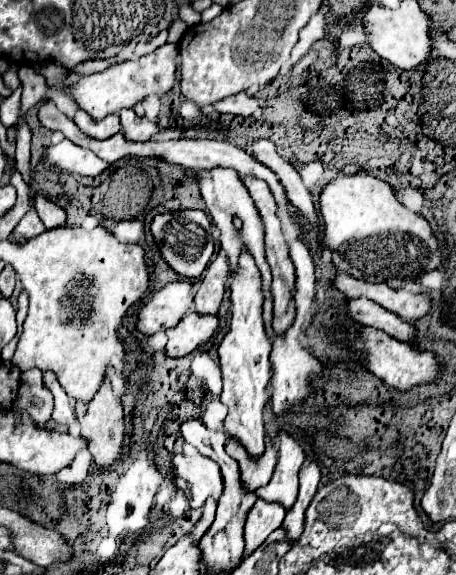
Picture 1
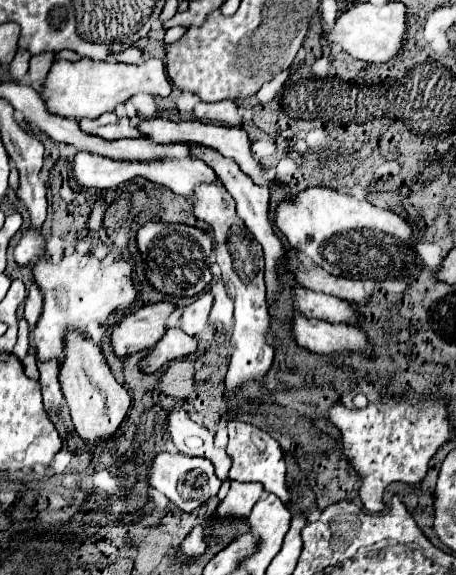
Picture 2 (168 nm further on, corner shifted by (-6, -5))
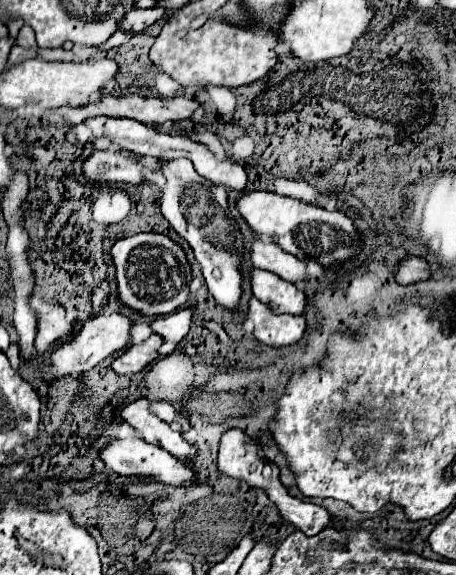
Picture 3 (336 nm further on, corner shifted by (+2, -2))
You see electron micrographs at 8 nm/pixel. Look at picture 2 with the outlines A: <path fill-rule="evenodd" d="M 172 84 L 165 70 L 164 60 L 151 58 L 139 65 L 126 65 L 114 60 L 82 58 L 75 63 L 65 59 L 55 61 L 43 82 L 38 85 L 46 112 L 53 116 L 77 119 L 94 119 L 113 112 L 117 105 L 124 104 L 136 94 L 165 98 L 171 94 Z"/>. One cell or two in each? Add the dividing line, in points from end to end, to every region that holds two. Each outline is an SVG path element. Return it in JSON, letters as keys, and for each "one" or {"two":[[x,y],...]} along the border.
{"A":"one"}

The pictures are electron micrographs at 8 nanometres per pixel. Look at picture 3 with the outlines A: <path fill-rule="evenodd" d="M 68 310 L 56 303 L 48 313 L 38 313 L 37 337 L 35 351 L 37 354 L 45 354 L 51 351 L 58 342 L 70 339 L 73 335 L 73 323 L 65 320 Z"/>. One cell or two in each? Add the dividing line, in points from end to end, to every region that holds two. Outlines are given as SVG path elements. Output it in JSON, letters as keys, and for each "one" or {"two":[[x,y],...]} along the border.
{"A":"one"}

